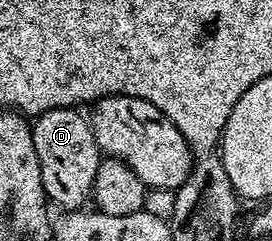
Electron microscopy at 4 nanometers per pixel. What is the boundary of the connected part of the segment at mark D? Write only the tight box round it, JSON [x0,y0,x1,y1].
[31,106,102,208]

